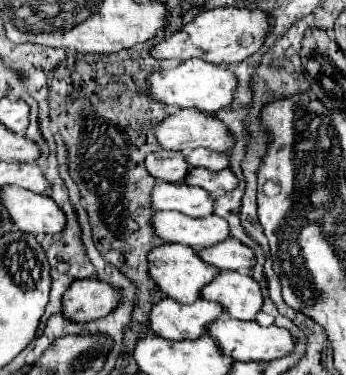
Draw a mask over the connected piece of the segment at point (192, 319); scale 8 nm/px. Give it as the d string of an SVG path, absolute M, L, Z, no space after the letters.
M159 300L149 312L149 328L153 334L167 340L195 340L207 332L207 324L223 316L225 310L217 302L197 300L193 304L179 304L173 300Z

